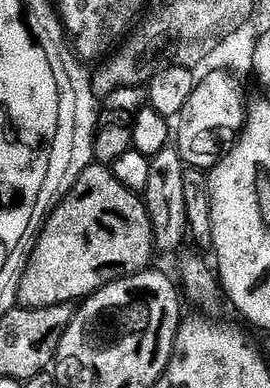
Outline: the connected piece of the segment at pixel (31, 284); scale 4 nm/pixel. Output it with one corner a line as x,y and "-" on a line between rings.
93,165
87,167
86,170
80,174
78,181
73,185
71,191
64,196
64,200
52,210
51,215
48,217
48,222
44,224
43,229
40,230
40,234
36,236
36,244
32,250
32,256
28,259
28,267
24,270
24,276
21,281
20,293
18,296
19,306
57,307
63,303
72,305
77,301
83,301
87,299
88,296
101,291
107,283
112,283
115,279
124,279
127,275
137,275
140,271
149,270
151,263
148,262
152,259
152,253
154,254
152,221
151,217
148,215
145,200
141,198
137,192
131,191
126,185
122,185
122,182
118,181
118,177
115,176
114,171
107,166

